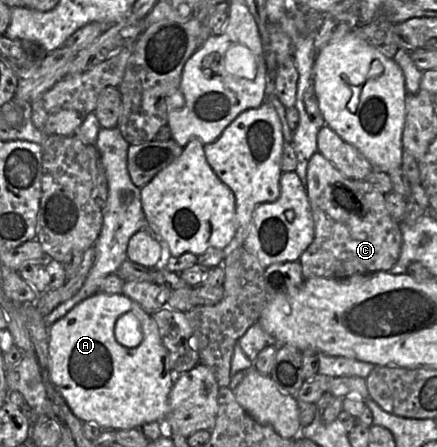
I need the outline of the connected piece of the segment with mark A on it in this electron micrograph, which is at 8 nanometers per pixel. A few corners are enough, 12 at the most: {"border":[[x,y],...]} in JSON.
{"border":[[96,292],[49,327],[52,383],[81,421],[165,420],[155,320]]}

